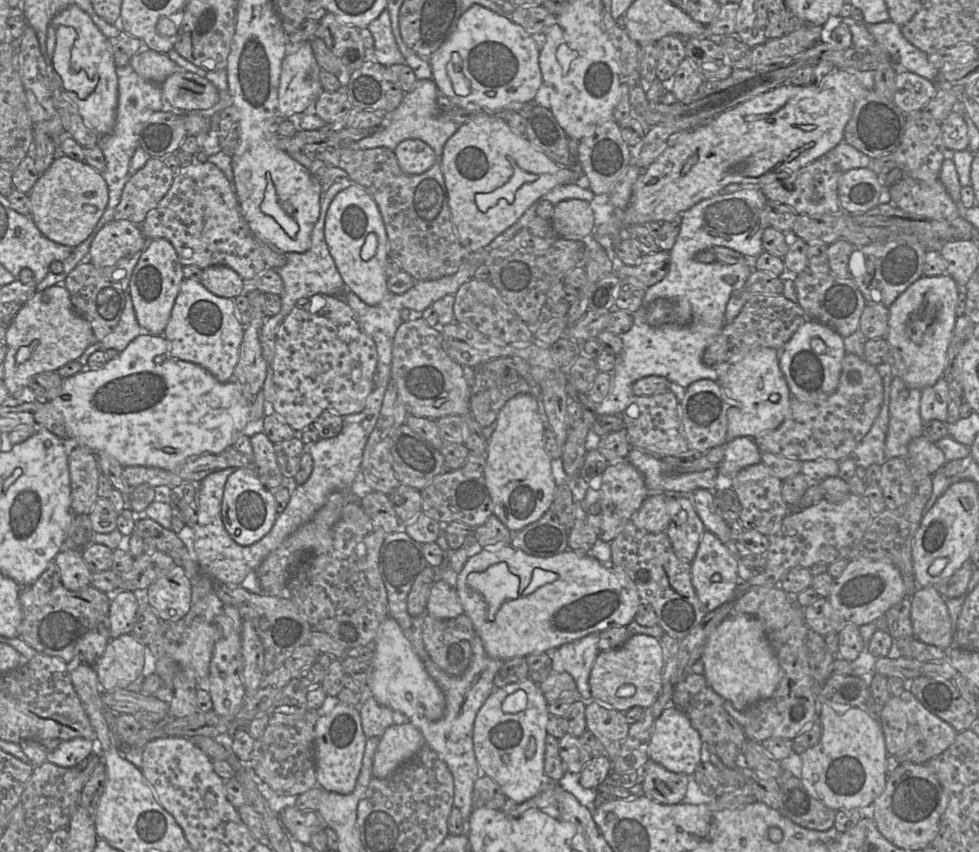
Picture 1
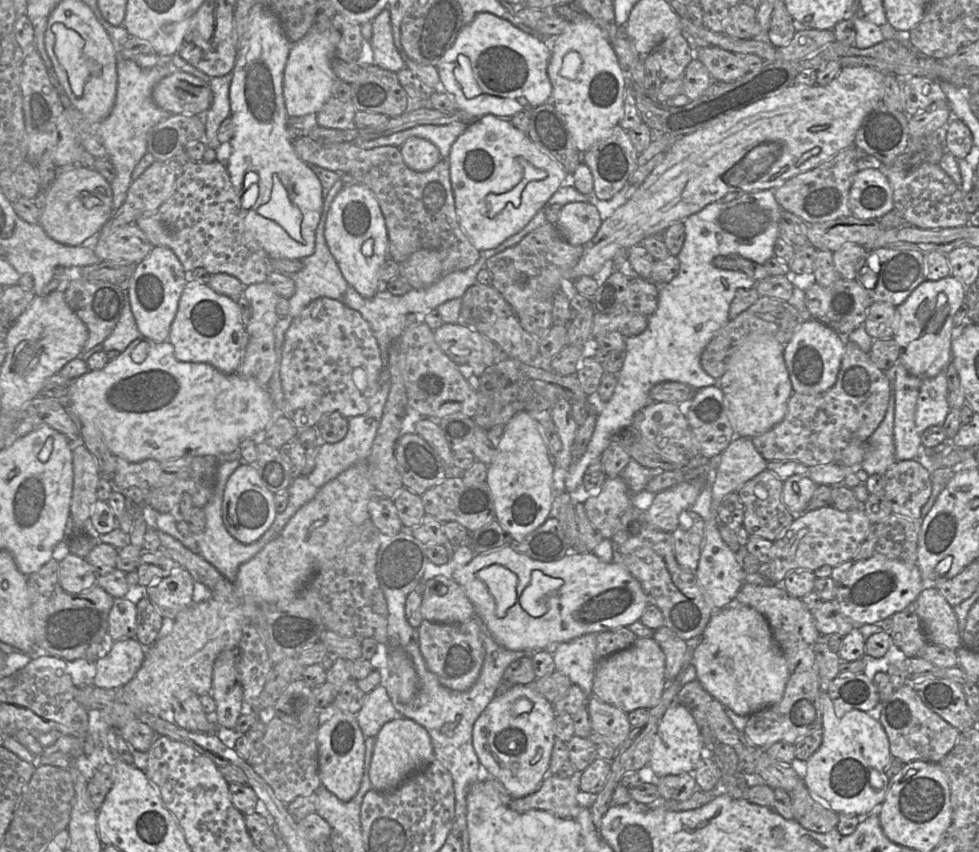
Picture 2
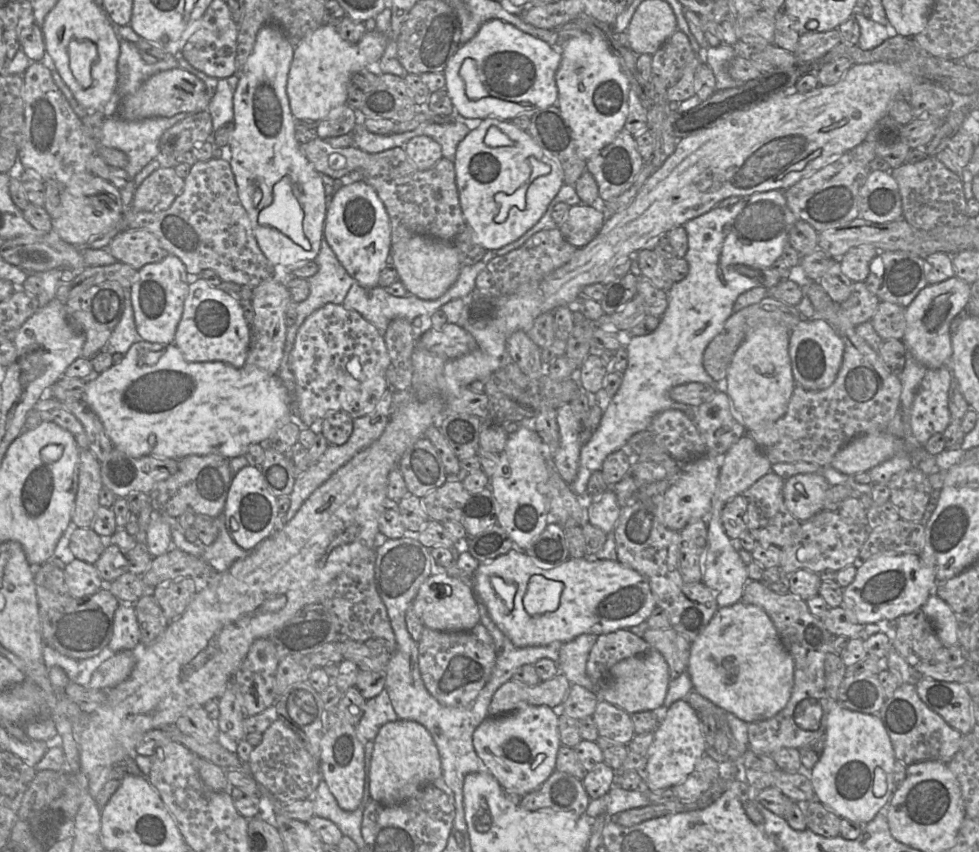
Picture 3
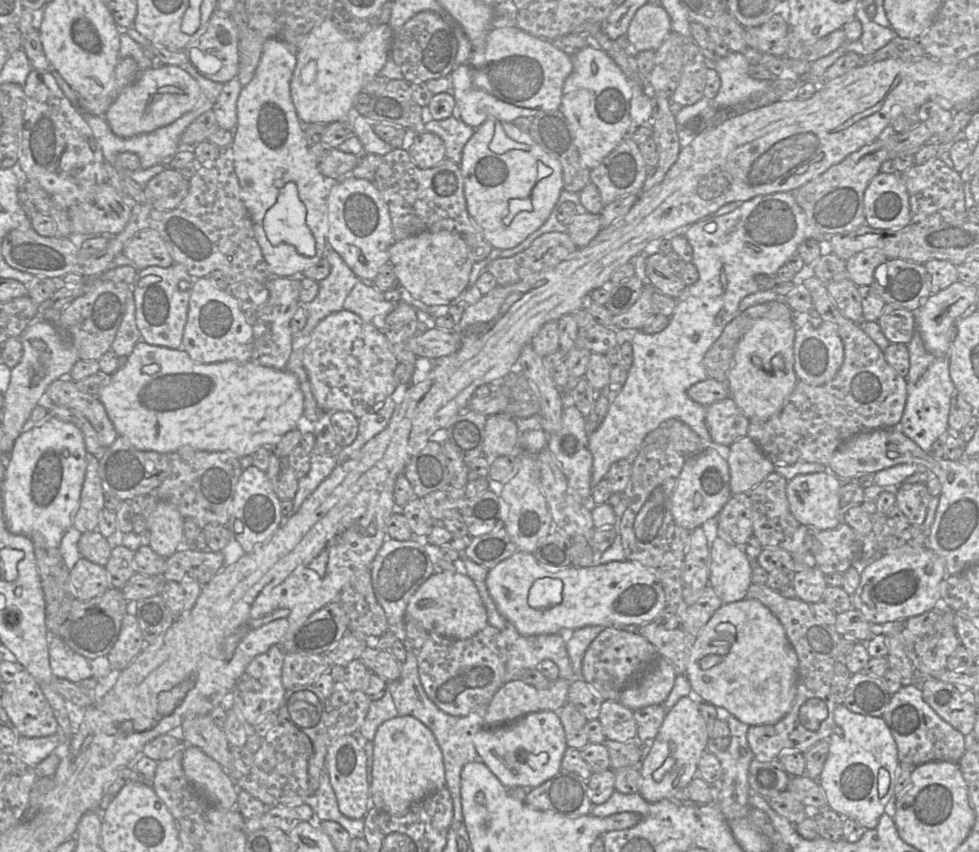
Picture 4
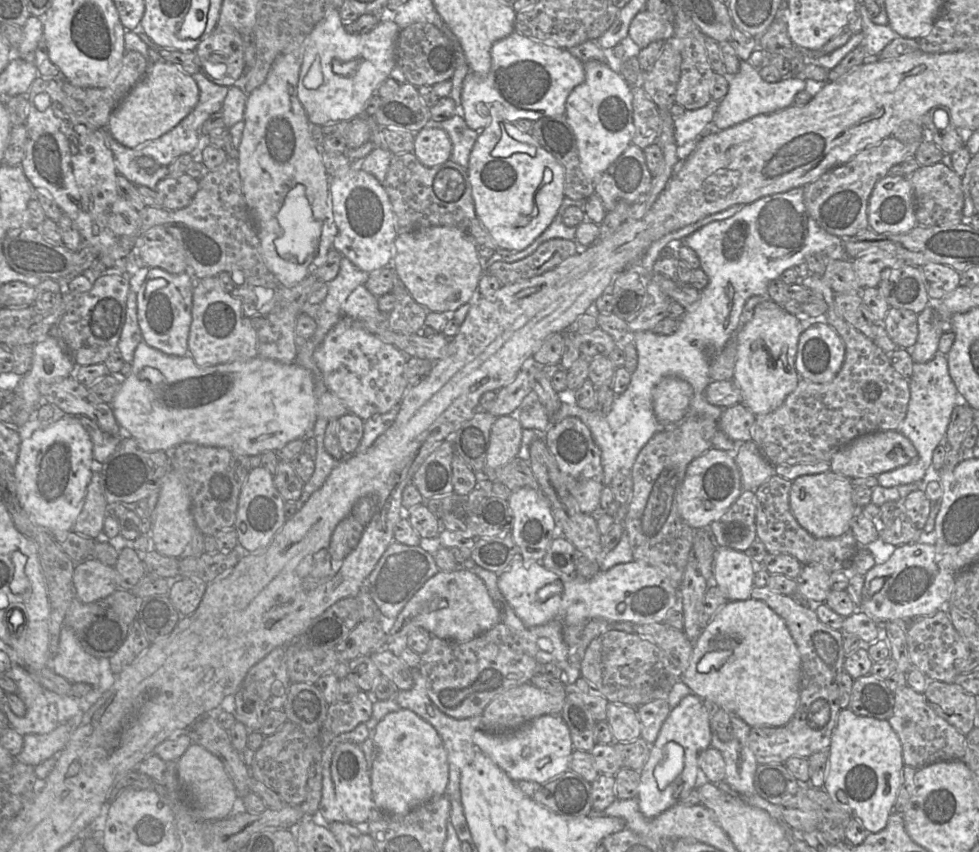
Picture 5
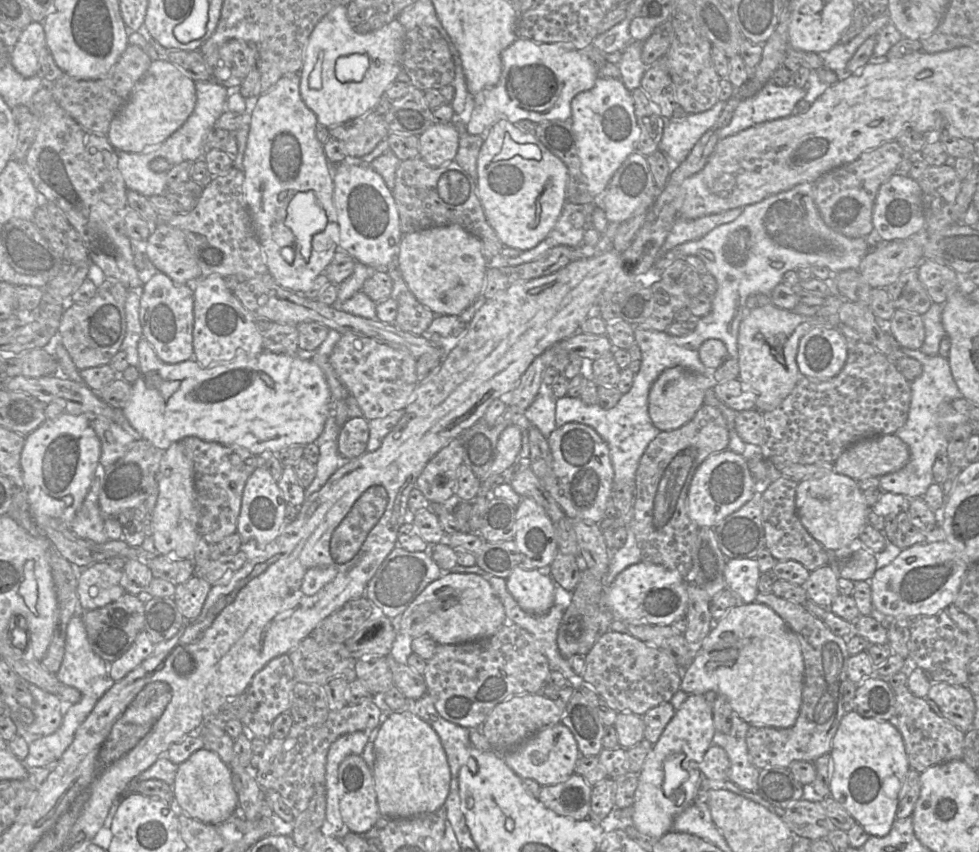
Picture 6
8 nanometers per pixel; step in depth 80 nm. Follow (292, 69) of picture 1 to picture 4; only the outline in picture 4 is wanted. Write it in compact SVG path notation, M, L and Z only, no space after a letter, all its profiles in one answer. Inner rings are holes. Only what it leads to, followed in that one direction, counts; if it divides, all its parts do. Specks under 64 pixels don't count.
M330 18L313 28L296 53L296 66L290 82L291 98L303 123L330 124L346 120L364 85L380 75L389 57L394 32L389 24L371 27L360 39L343 36Z

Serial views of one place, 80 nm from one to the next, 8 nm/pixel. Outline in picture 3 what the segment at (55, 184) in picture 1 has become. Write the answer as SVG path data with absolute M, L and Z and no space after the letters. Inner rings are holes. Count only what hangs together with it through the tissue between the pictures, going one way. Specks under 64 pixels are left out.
M90 172L74 175L60 192L62 215L52 220L52 231L62 240L75 246L86 247L91 236L107 232L122 218L120 191L109 181Z

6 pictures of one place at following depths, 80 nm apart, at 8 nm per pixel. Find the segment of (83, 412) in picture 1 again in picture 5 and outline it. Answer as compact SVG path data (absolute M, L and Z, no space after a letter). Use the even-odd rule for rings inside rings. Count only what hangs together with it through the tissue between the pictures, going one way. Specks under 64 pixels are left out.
M144 340L136 347L131 373L121 383L120 389L110 405L118 424L126 429L140 447L146 451L166 451L182 443L195 443L203 446L227 448L246 456L256 456L266 451L275 451L292 440L305 439L308 436L312 436L314 425L318 419L312 374L308 369L305 369L296 362L285 364L257 356L251 360L235 360L228 363L201 367L195 363L189 354L185 356L168 355L149 346Z

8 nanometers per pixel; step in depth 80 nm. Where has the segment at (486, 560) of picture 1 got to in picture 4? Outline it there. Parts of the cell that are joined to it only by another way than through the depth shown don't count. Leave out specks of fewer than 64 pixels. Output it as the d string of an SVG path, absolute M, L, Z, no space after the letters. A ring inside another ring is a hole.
M517 550L510 557L488 570L486 586L498 611L524 636L570 633L585 626L602 626L604 628L619 625L641 626L645 623L653 622L666 607L664 589L655 572L639 562L630 560L611 561L583 568L571 565L557 572L549 572L537 562L532 553ZM543 577L562 581L562 601L547 608L532 608L528 604L529 590L535 580Z

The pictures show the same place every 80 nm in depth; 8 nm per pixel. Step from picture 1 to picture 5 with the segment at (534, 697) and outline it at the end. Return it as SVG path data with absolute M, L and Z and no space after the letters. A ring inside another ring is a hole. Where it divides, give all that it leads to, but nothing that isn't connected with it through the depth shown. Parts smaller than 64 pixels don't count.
M541 715L513 731L499 733L476 730L473 742L490 757L513 781L529 780L540 785L569 769L574 751L571 734L561 715Z

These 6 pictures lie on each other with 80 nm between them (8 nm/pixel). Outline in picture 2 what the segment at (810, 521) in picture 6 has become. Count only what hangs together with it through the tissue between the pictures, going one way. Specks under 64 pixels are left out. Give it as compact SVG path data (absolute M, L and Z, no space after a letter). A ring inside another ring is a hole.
M805 474L793 475L783 482L782 500L789 511L799 517L806 511L817 486L821 485L823 484L816 484Z

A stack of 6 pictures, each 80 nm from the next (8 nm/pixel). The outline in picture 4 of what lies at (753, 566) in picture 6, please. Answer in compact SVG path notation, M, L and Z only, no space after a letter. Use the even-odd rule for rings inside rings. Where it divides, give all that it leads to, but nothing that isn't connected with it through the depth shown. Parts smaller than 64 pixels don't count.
M717 537L710 548L709 585L723 604L746 598L752 584L749 556Z

